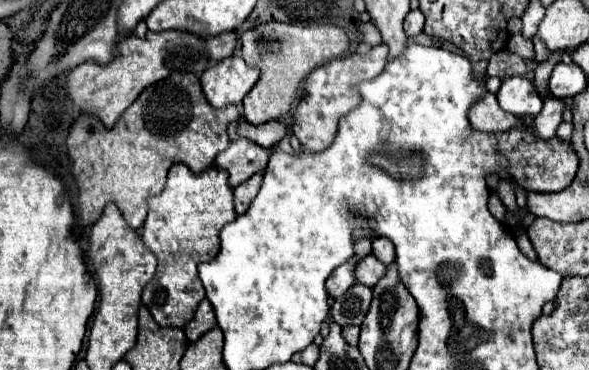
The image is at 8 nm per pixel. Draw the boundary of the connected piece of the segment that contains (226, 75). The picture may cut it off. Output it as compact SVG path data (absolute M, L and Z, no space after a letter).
M227 57L201 75L201 87L213 107L239 105L259 79L259 69L249 67L241 57Z

